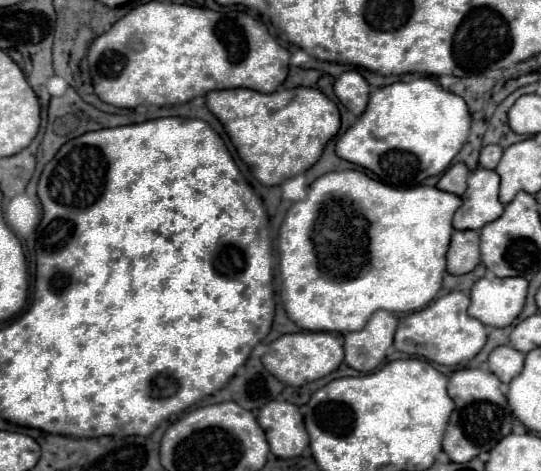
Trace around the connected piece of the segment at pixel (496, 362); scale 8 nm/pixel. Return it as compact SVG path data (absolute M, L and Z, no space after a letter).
M499 346L489 354L489 370L505 384L509 384L521 370L523 370L523 360L525 356L511 348L511 346Z

